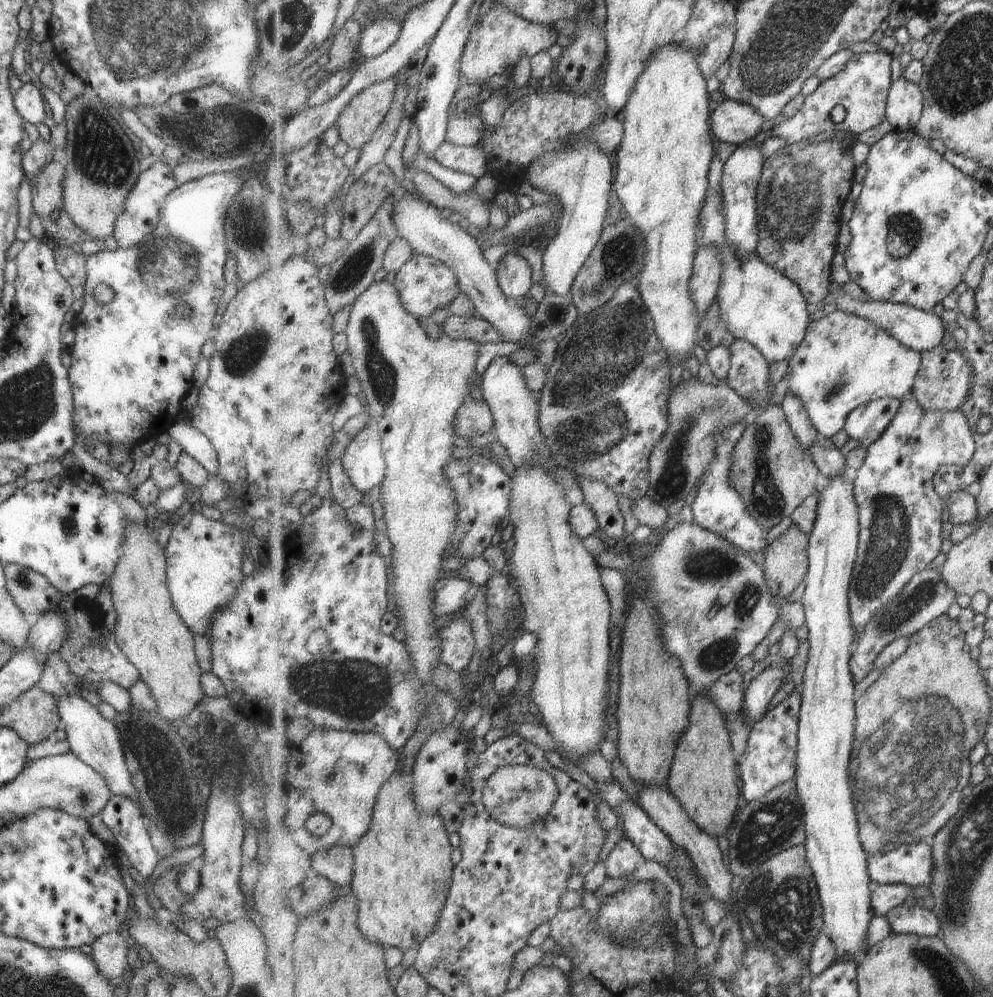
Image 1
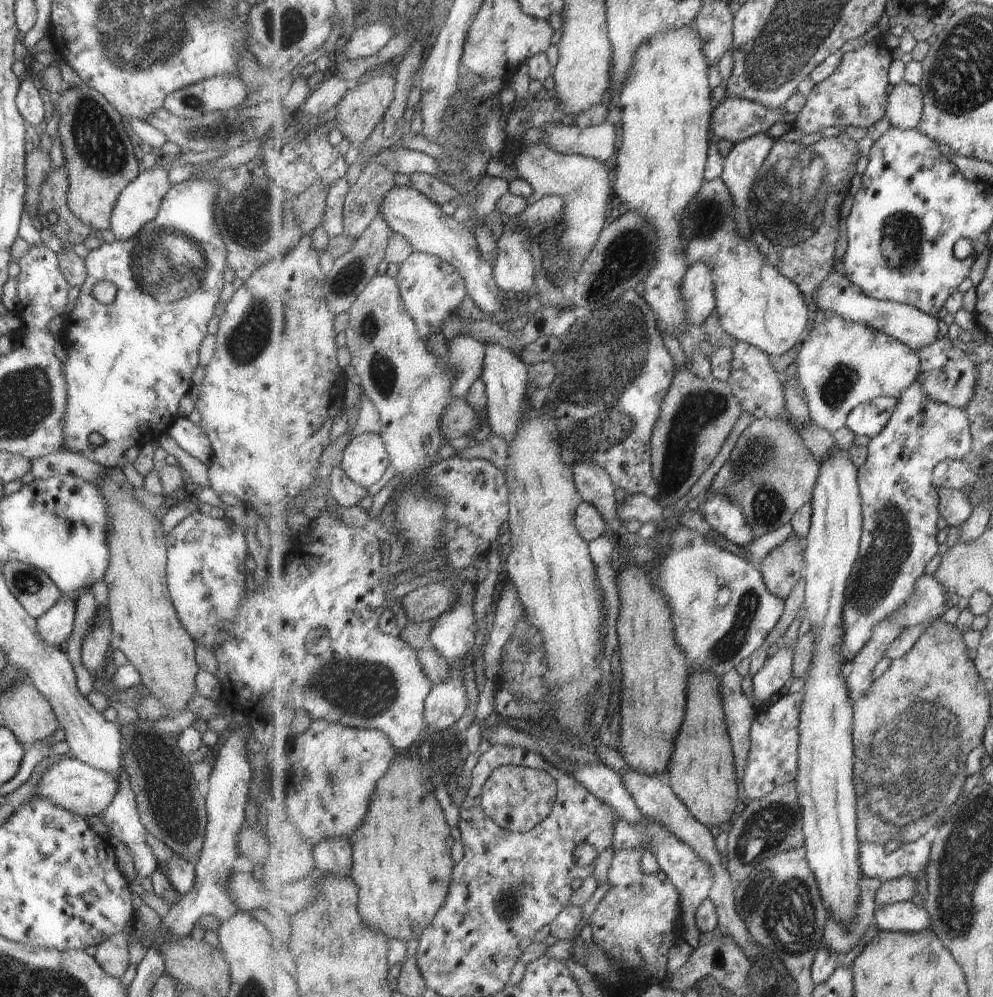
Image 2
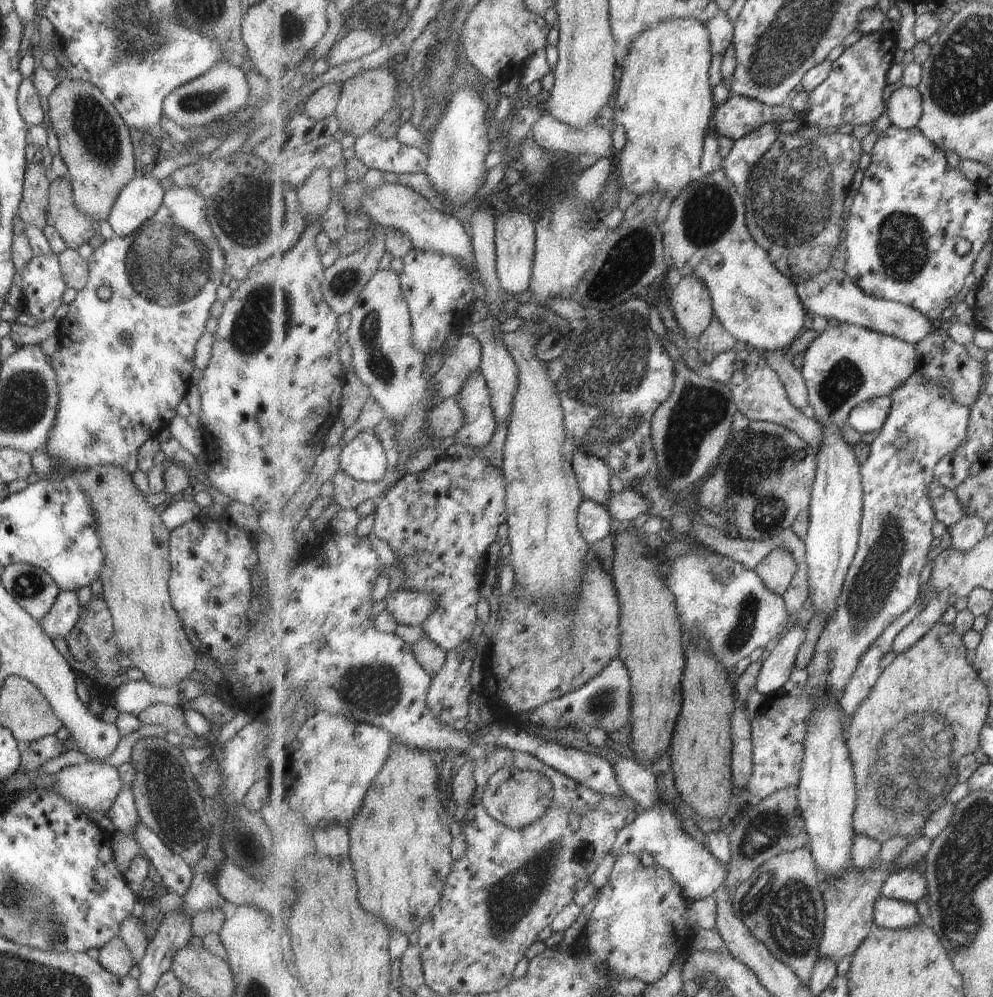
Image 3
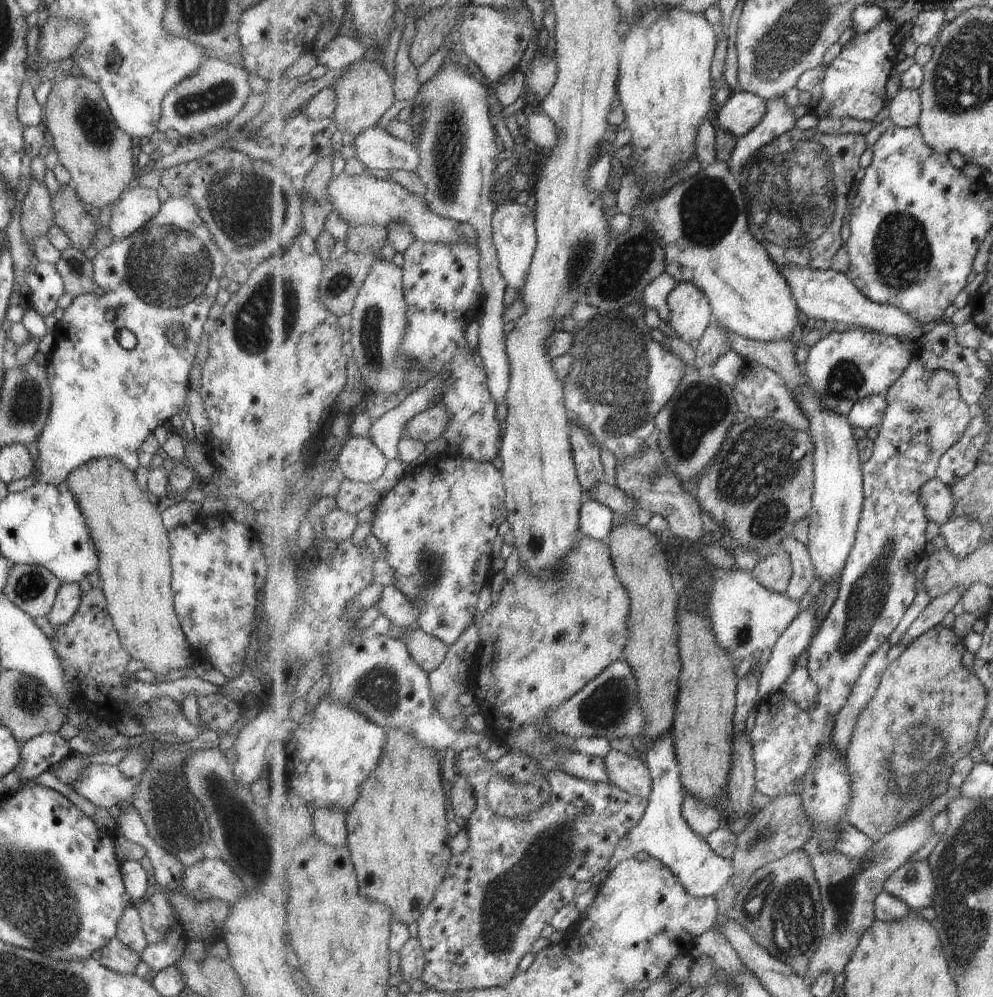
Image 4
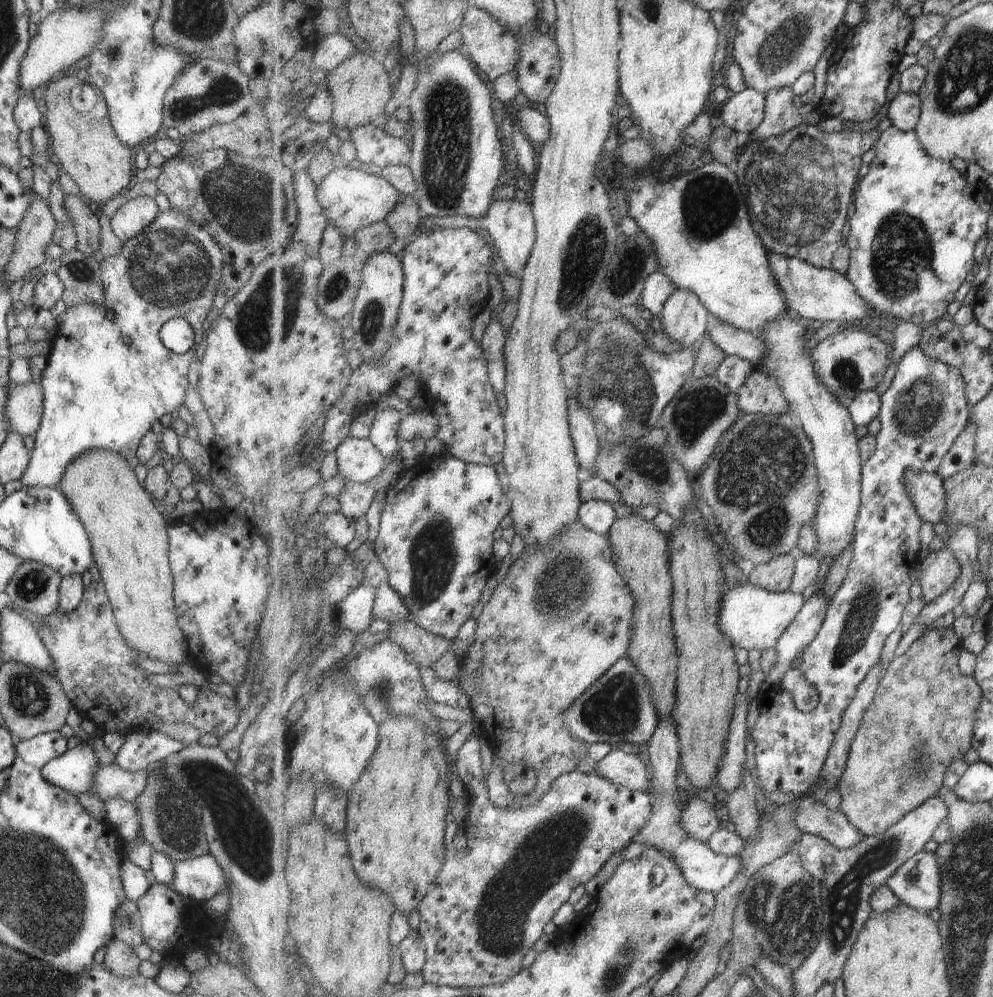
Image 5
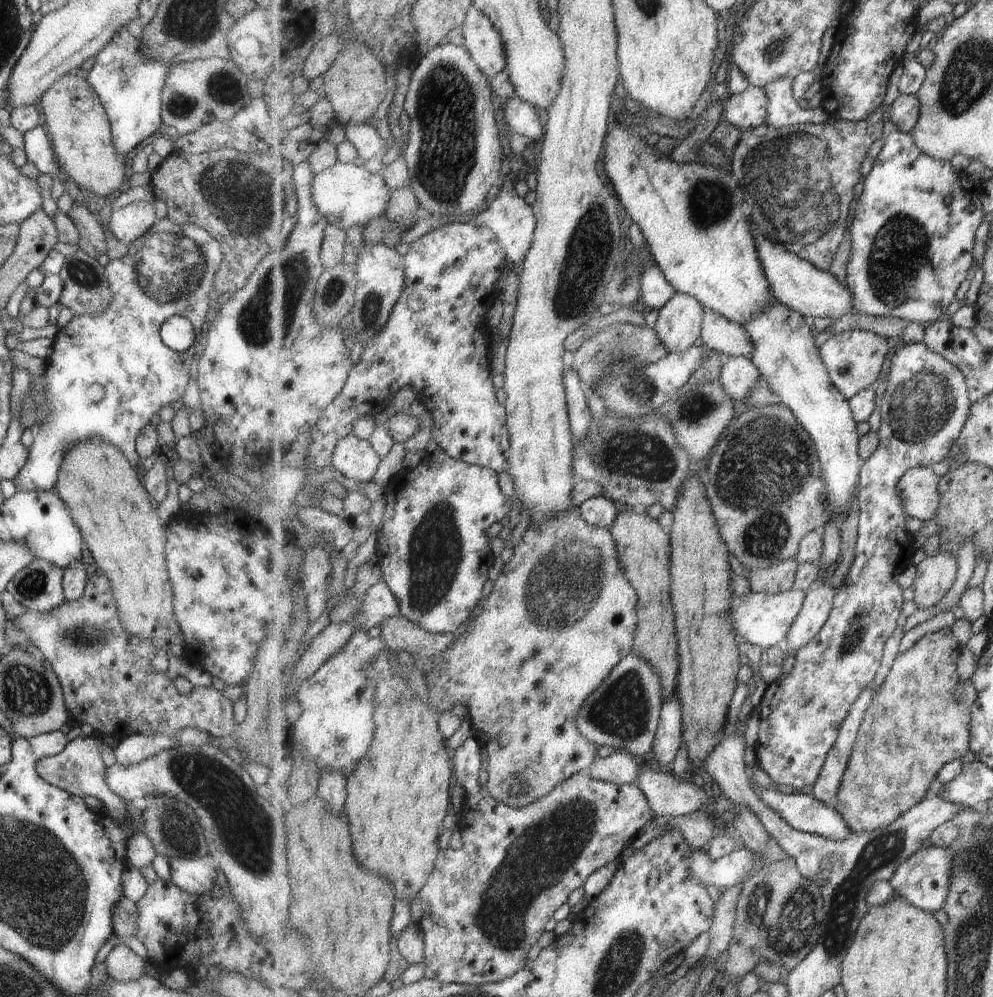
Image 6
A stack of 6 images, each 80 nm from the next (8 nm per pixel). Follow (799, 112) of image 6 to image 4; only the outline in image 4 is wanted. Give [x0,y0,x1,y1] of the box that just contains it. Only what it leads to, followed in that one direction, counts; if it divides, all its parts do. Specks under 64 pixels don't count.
[728,97,797,178]

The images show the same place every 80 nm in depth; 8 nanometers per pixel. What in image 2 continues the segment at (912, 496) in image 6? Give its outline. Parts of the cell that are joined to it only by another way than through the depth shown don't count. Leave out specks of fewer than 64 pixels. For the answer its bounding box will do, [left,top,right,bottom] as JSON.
[938,489,974,527]

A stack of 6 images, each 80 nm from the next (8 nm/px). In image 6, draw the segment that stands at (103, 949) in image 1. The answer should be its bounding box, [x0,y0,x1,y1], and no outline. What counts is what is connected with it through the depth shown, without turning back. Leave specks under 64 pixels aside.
[104,942,144,981]

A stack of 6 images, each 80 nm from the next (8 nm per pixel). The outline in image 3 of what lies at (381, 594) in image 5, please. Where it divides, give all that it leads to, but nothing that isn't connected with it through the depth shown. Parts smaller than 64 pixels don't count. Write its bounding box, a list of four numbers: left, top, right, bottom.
[386,591,438,625]

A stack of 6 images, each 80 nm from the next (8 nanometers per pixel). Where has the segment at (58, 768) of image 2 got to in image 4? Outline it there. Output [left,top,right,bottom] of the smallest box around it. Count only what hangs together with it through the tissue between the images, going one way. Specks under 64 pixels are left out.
[71,759,138,810]

